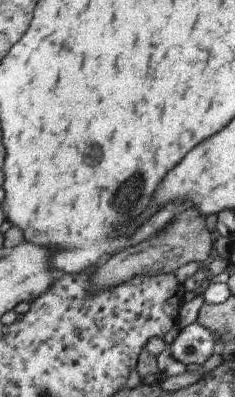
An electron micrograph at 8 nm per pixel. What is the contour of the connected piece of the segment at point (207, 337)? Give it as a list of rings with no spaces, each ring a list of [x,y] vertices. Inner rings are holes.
[[[196,322],[180,329],[177,337],[167,346],[173,359],[184,365],[203,365],[218,350],[215,336]]]

